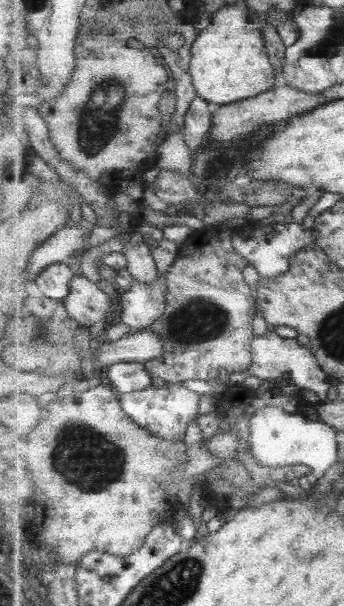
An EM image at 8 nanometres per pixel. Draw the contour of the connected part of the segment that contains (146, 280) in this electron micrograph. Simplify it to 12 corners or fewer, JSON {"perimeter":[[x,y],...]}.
{"perimeter":[[145,242],[127,244],[127,270],[135,281],[150,285],[158,279],[152,249]]}

